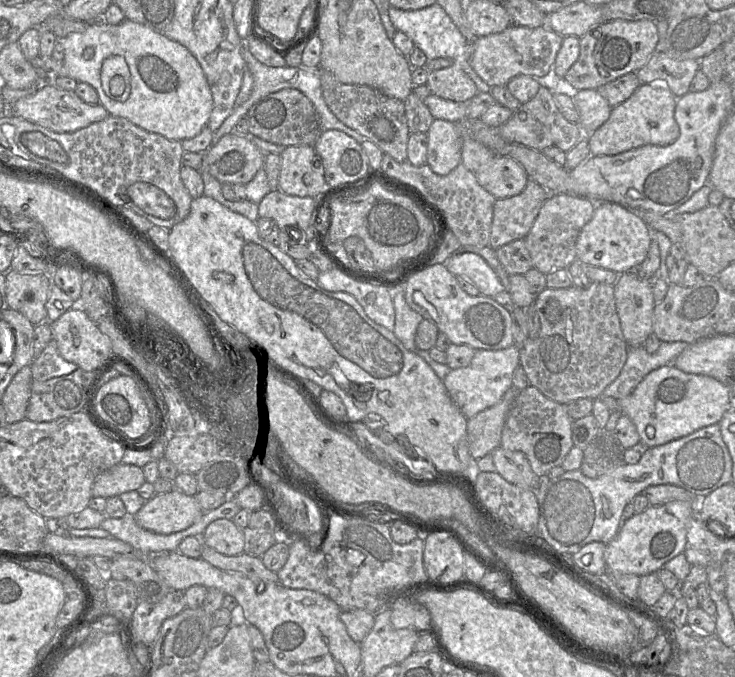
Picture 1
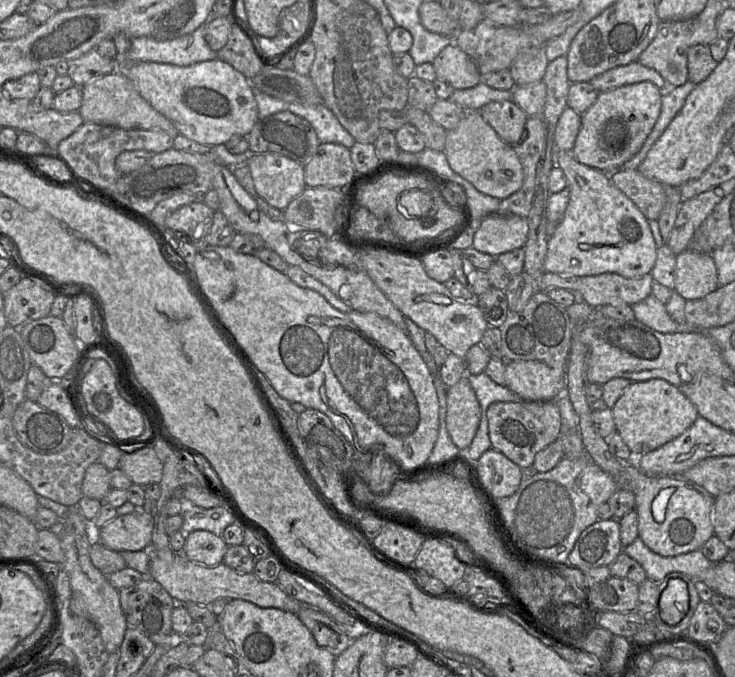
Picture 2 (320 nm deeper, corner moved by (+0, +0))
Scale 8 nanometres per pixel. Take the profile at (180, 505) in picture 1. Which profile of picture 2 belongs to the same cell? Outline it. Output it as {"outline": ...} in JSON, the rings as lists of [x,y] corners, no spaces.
{"outline":[[[136,509],[134,512],[118,515],[110,522],[106,523],[99,530],[100,543],[117,552],[120,551],[138,551],[138,550],[150,550],[150,544],[152,541],[153,533],[153,521],[149,513]]]}

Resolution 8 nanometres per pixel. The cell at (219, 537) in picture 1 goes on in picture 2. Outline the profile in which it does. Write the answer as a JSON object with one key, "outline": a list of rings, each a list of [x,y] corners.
{"outline":[[[196,530],[185,538],[182,554],[189,560],[216,566],[223,562],[227,548],[222,536],[207,530]]]}

